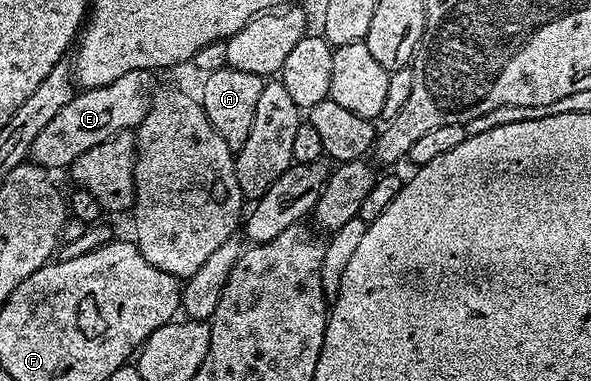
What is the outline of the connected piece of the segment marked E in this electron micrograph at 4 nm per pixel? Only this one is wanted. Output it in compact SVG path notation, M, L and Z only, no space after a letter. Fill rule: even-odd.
M135 71L126 73L126 77L118 77L118 81L110 81L110 85L105 87L81 90L70 101L70 105L65 105L45 125L42 133L34 137L34 145L30 152L31 162L45 169L53 169L52 167L68 169L82 153L86 153L86 149L102 145L102 141L113 139L119 131L139 127L154 98L152 79L153 76L147 71Z

